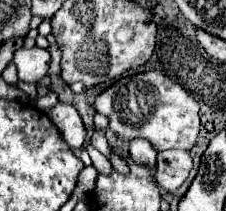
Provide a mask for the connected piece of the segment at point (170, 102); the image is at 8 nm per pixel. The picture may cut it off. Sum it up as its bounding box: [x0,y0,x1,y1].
[94,72,200,152]

